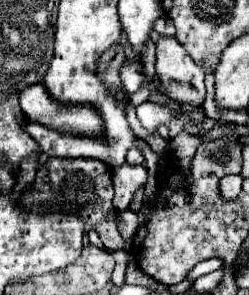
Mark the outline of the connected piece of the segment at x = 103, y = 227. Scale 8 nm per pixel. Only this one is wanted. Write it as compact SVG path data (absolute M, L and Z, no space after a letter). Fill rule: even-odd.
M47 158L47 162L43 162L37 168L31 188L27 188L21 194L17 206L19 210L37 212L37 214L47 214L49 206L57 206L63 214L77 214L85 222L85 242L89 242L87 232L95 230L101 236L105 252L123 250L125 240L117 230L117 210L111 202L113 200L111 172L113 170L105 162L93 158ZM47 186L49 186L49 194L47 194Z

